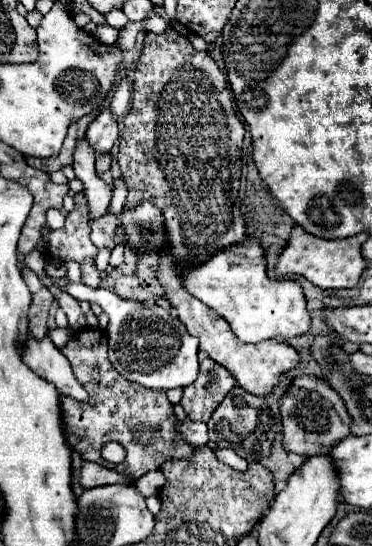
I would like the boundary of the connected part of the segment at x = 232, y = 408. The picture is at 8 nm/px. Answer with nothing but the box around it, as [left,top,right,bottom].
[208,385,280,461]

